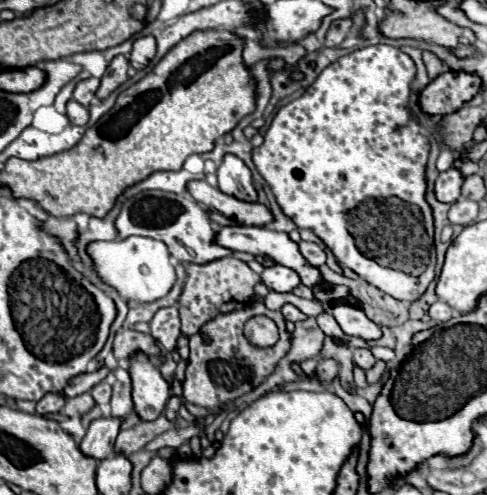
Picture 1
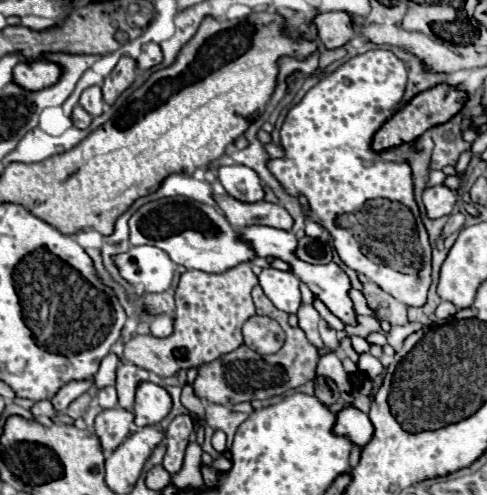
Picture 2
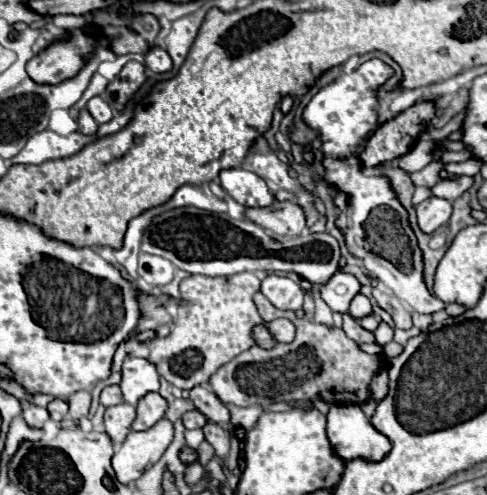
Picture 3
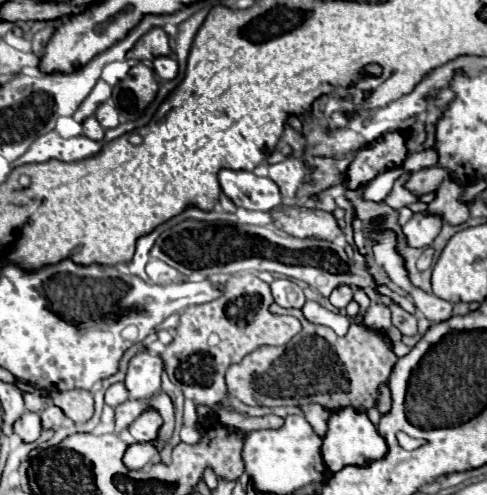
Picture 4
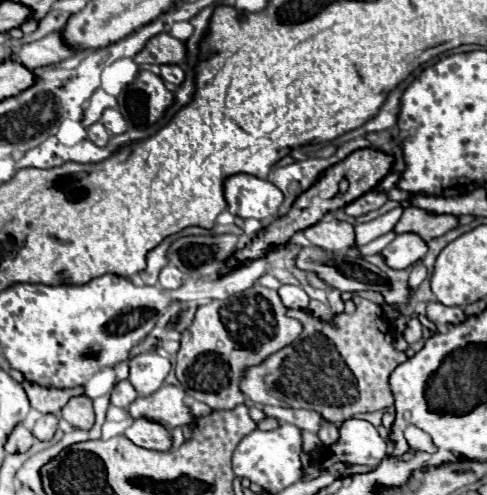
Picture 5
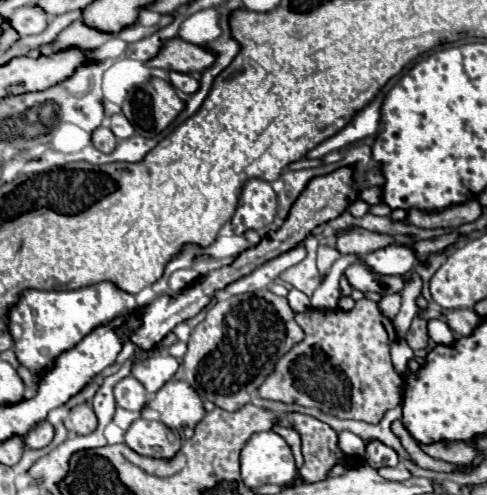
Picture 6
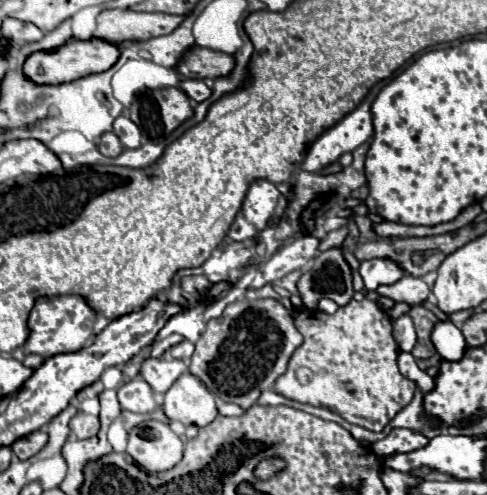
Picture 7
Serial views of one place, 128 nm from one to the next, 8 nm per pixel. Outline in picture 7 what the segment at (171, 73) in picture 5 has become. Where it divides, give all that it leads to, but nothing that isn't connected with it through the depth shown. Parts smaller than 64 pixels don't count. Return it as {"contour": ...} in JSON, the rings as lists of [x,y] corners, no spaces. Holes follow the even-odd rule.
{"contour":[[[180,80],[180,88],[196,102],[202,102],[210,96],[210,88],[202,80]]]}

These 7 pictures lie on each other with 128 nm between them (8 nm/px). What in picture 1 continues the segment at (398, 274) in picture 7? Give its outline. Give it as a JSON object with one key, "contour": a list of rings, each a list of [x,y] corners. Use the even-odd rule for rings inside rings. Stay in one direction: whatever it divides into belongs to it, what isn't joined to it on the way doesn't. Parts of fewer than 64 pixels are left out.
{"contour":[[[450,168],[446,172],[440,172],[434,184],[436,198],[440,202],[456,202],[460,198],[460,188],[464,184],[462,172],[458,168]]]}

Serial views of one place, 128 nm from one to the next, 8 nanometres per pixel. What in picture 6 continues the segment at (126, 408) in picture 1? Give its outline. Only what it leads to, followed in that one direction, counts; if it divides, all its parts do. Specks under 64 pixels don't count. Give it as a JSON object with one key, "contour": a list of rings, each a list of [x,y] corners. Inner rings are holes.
{"contour":[[[154,352],[152,356],[134,362],[132,366],[132,376],[146,388],[148,394],[158,392],[168,380],[172,380],[172,376],[178,370],[178,360],[162,354],[162,352]]]}

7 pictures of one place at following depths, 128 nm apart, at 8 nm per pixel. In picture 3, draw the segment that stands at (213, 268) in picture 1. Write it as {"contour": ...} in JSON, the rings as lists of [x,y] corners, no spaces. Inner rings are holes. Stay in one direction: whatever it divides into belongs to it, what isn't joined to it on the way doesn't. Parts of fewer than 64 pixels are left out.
{"contour":[[[240,272],[232,276],[188,276],[180,282],[180,298],[184,304],[178,306],[178,314],[172,332],[166,338],[152,338],[144,344],[150,350],[148,362],[152,362],[158,374],[170,384],[190,390],[196,384],[206,386],[212,372],[236,358],[240,352],[254,346],[252,326],[266,324],[278,342],[294,340],[294,324],[286,318],[264,322],[252,302],[254,292],[260,290],[260,280],[254,272]]]}

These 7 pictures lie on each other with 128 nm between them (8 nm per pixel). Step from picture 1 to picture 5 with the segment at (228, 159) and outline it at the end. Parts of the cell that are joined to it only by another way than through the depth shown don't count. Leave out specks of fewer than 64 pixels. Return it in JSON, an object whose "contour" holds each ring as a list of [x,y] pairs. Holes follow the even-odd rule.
{"contour":[[[234,174],[224,182],[224,196],[228,210],[240,218],[264,220],[276,216],[282,204],[282,192],[268,180],[260,180],[250,174]]]}

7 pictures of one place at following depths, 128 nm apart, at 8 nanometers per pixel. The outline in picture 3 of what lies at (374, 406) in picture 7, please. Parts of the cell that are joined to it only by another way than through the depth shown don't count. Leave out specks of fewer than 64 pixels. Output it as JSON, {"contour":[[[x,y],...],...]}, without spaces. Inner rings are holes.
{"contour":[[[262,292],[254,294],[254,304],[262,316],[288,318],[296,326],[296,338],[290,344],[276,344],[272,350],[250,348],[212,374],[210,388],[224,404],[266,406],[272,402],[306,402],[312,398],[338,404],[366,402],[370,396],[370,382],[380,370],[376,356],[362,352],[344,330],[330,330],[306,318],[296,318],[294,312],[274,308]]]}

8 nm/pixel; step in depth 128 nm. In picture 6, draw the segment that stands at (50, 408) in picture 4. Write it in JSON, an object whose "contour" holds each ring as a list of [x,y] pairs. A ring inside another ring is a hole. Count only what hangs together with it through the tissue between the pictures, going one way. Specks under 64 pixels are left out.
{"contour":[[[38,422],[26,436],[24,436],[24,442],[26,442],[26,446],[30,446],[30,448],[44,448],[44,446],[48,446],[50,442],[52,442],[52,438],[54,438],[54,428],[52,428],[52,424],[50,422]]]}

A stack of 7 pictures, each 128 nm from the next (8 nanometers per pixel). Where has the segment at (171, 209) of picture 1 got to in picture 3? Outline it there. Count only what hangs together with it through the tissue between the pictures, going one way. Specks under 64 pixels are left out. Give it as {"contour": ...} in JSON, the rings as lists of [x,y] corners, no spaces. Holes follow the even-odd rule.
{"contour":[[[184,206],[184,208],[172,208],[166,210],[158,216],[152,218],[150,226],[142,234],[142,252],[148,254],[158,254],[166,260],[170,260],[174,266],[180,270],[186,270],[190,274],[204,274],[204,276],[230,276],[238,274],[244,270],[256,272],[256,270],[266,270],[266,272],[294,272],[304,278],[308,278],[312,284],[324,284],[332,272],[338,268],[340,260],[340,248],[336,238],[332,238],[328,232],[304,232],[296,238],[276,238],[272,240],[272,234],[260,228],[258,224],[252,224],[248,220],[234,220],[228,214],[216,214],[216,212],[206,212],[194,206]]]}

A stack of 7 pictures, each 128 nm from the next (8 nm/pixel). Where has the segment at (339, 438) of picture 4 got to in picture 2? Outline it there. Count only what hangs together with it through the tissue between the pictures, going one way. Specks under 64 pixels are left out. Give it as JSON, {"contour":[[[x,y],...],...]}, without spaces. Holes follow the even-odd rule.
{"contour":[[[354,406],[344,408],[342,412],[336,414],[338,422],[334,426],[334,432],[340,436],[348,436],[354,444],[366,446],[368,440],[372,438],[372,422],[364,412],[360,412]]]}

